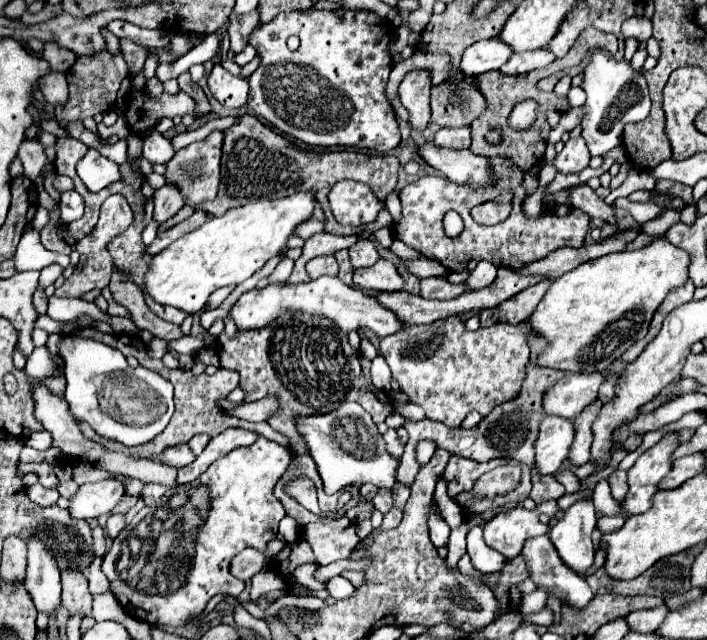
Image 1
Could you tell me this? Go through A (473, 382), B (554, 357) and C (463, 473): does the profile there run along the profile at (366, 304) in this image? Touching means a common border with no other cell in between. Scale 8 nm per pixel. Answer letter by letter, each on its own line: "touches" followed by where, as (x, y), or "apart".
A: touches (395, 332)
B: apart
C: apart

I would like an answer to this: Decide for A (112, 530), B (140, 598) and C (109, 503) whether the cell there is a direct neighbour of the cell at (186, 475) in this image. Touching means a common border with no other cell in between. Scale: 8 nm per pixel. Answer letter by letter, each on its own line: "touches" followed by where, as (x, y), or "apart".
A: apart
B: touches (218, 458)
C: apart

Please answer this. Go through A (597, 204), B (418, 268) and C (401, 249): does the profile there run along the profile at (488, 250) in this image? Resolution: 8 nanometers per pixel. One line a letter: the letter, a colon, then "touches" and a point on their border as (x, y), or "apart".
A: touches (584, 211)
B: touches (440, 262)
C: touches (411, 246)

